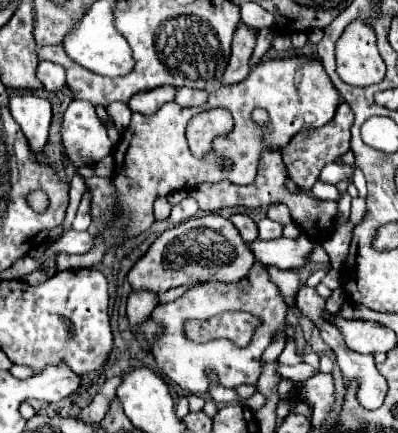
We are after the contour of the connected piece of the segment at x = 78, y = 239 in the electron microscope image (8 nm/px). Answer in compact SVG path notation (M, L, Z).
M69 230L65 236L59 238L59 242L51 244L45 252L45 256L49 256L51 252L69 252L69 254L87 254L93 248L93 238L89 236L89 232L75 232Z

